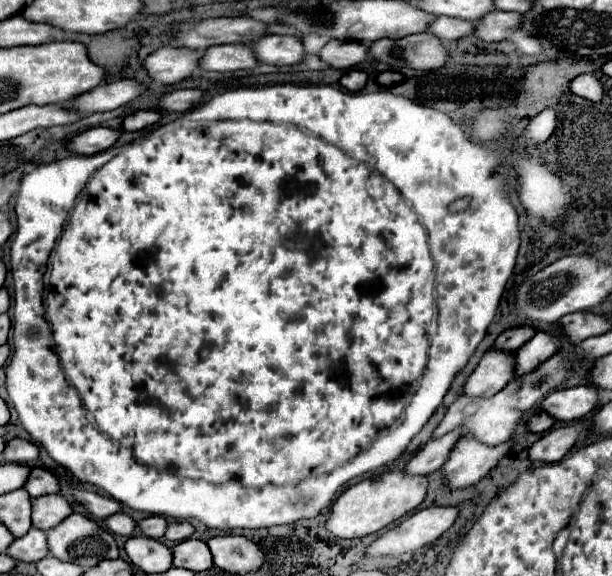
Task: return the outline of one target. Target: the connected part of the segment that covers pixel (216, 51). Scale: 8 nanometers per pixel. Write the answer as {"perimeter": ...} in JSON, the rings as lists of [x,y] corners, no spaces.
{"perimeter":[[[224,44],[224,46],[210,46],[202,60],[202,70],[214,72],[236,72],[236,70],[252,70],[260,62],[252,54],[252,46],[246,44]]]}

